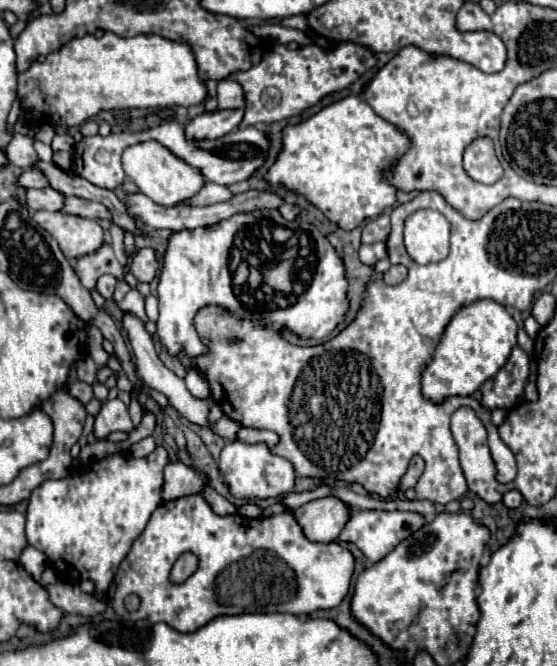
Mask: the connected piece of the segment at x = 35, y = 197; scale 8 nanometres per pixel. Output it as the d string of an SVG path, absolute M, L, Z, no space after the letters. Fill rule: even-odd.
M51 187L27 189L25 191L25 203L31 211L39 211L39 209L59 211L63 207L63 201L65 201L65 197L61 193L57 193L55 189L51 189Z

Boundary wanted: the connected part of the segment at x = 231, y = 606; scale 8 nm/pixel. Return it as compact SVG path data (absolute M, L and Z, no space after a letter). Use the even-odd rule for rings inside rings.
M203 495L179 497L175 501L161 503L139 539L135 539L131 551L119 565L109 591L107 603L119 613L123 619L147 619L151 623L167 623L169 627L191 633L209 623L219 615L241 615L241 613L291 613L291 615L309 615L317 609L337 607L349 591L351 573L355 559L353 555L341 547L339 543L311 543L303 537L301 527L293 519L291 513L281 513L273 517L249 519L243 515L227 515L219 517L211 511ZM185 551L191 551L199 557L199 569L185 583L173 585L169 581L169 573L177 557ZM131 593L141 597L141 607L135 613L127 613L123 607L123 599Z

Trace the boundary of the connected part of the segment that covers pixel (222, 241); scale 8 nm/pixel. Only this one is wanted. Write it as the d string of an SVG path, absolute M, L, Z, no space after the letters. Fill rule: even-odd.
M275 209L239 213L213 227L179 231L171 235L165 253L165 265L159 277L159 319L157 337L171 357L185 353L191 361L209 351L207 343L195 331L195 315L203 307L219 307L225 315L237 321L265 323L279 335L295 335L301 339L323 339L347 313L347 279L345 267L331 243L317 233L313 225L297 225L279 217ZM287 231L285 241L277 241L275 233Z

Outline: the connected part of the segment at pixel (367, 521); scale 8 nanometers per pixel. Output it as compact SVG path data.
M349 511L349 521L345 523L339 541L355 543L361 553L371 561L379 561L385 557L395 545L399 545L403 539L407 539L411 533L415 533L419 527L423 527L425 517L411 511Z

